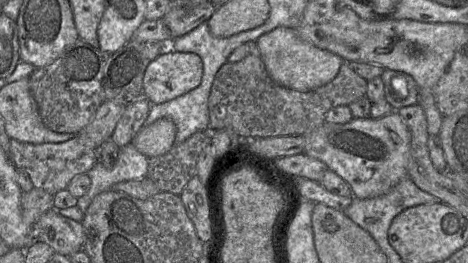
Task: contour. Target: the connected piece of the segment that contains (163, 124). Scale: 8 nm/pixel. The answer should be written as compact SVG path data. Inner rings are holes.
M161 118L144 125L132 142L148 158L167 153L175 143L176 126L171 119Z

